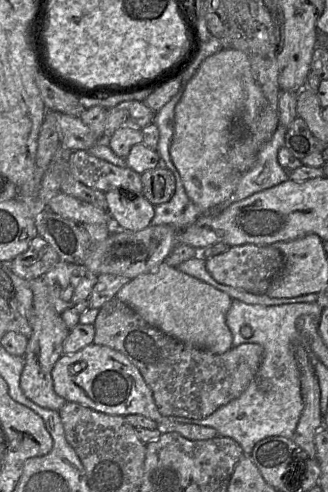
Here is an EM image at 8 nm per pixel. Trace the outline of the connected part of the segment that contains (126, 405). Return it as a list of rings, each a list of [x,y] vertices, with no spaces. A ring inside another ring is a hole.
[[[91,343],[75,353],[62,354],[54,364],[51,376],[54,391],[68,402],[76,402],[105,414],[146,416],[158,423],[161,434],[176,432],[189,440],[208,440],[218,436],[217,431],[210,426],[175,423],[161,415],[152,391],[138,368],[110,347]]]

